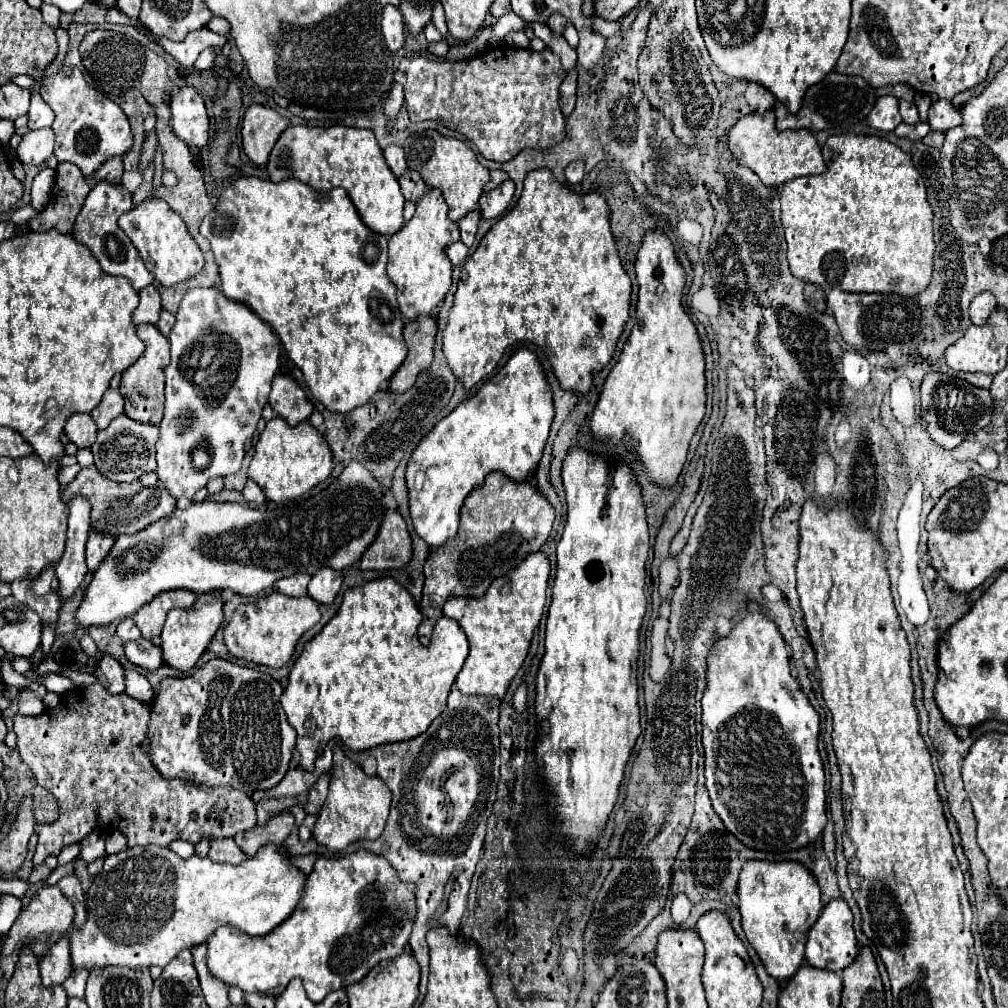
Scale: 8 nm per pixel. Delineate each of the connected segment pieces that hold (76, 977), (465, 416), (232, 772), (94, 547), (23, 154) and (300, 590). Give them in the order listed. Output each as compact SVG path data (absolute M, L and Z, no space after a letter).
M74 970L74 972L72 972L72 978L68 980L68 984L64 984L64 990L68 992L68 996L84 1000L86 978L88 978L88 972L84 972L84 970Z
M520 348L476 396L462 402L434 426L412 452L406 468L410 516L418 536L430 550L456 536L464 498L490 472L502 472L514 482L524 482L536 470L552 418L552 392L542 366L536 354Z
M222 658L208 660L188 676L162 678L160 692L150 706L150 752L156 768L164 778L182 778L212 788L230 786L248 796L256 790L274 788L286 776L296 746L296 732L286 722L280 694L282 686L272 676Z
M98 530L90 532L88 544L86 544L86 564L88 564L90 572L94 572L98 568L98 564L106 558L112 544L114 544L114 538L110 534L98 532Z
M50 128L26 132L22 136L20 146L16 148L18 160L30 166L44 166L44 162L52 156L54 150L54 132Z
M292 574L278 582L278 592L288 596L306 596L308 580L310 580L308 574Z

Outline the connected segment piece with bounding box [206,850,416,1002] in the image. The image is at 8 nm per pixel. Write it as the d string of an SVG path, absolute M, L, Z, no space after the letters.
M366 850L330 860L320 856L312 872L306 876L302 898L296 910L270 934L252 938L242 936L242 932L234 928L218 928L208 938L208 970L226 986L240 988L242 992L256 992L262 996L278 996L284 992L292 978L300 978L308 998L312 1002L322 1002L326 994L360 982L380 960L402 954L404 946L408 944L414 914L416 908L412 904L412 888L400 882L396 870L390 868L382 856Z

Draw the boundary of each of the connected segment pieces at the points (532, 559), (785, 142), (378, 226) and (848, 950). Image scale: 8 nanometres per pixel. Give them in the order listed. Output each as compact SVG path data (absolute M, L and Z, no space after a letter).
M544 552L528 554L510 574L496 578L488 592L480 600L448 598L444 604L444 616L456 620L468 636L470 658L462 666L456 686L468 696L494 696L504 698L510 680L518 674L530 648L536 626L540 624L546 588L550 576L550 560Z
M768 110L764 114L748 114L740 118L728 132L728 148L734 154L736 162L744 168L750 168L758 174L764 186L780 188L792 178L822 174L826 172L826 162L822 158L820 146L810 130L784 130L778 132L774 126L774 112Z
M288 126L278 138L268 160L268 178L272 182L282 182L288 178L300 180L318 192L328 192L330 188L344 188L354 202L362 222L384 236L392 236L404 224L402 208L404 196L396 182L396 176L388 168L382 150L374 138L372 130L350 128L350 126Z
M844 898L830 900L822 908L818 920L808 930L808 940L806 940L806 960L808 960L808 964L816 966L816 968L826 968L828 966L826 970L832 970L832 972L840 972L842 968L846 968L854 960L854 956L858 954L858 942L856 942L856 936L854 936L852 922L854 922L854 916L852 916L846 900Z

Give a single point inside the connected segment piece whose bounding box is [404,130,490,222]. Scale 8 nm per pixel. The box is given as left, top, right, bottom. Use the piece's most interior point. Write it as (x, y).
(447, 163)

